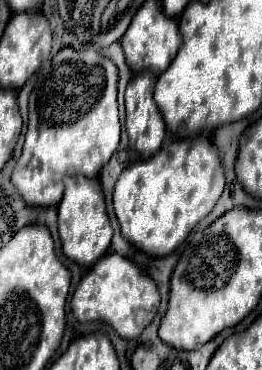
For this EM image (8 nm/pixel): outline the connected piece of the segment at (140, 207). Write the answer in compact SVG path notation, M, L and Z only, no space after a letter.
M188 138L164 146L150 160L128 166L114 188L114 212L122 236L152 256L168 256L206 218L224 190L224 172L216 146L208 138Z

